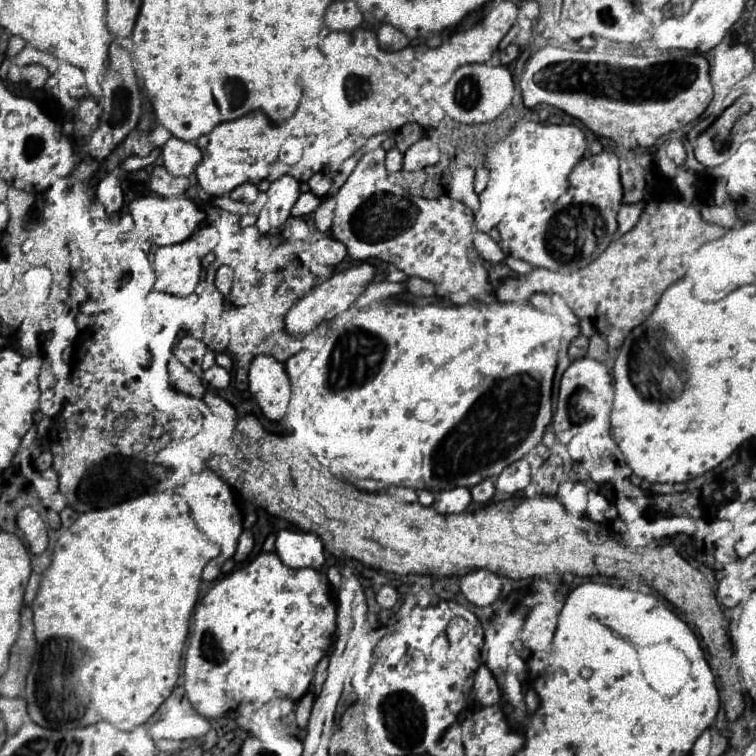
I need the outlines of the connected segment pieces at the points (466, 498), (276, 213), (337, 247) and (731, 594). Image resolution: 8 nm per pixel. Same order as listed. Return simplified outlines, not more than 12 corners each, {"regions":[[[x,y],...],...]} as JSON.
{"regions":[[[467,487],[441,491],[437,513],[463,513],[471,503]],[[291,175],[271,181],[267,209],[273,227],[291,217],[299,181]],[[325,235],[313,243],[315,259],[337,265],[347,257],[347,247]],[[723,577],[717,599],[723,607],[737,607],[743,585],[735,577]]]}

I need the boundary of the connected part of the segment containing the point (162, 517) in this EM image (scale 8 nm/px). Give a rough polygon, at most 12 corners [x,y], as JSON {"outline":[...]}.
{"outline":[[175,491],[81,513],[27,711],[147,723],[215,545]]}

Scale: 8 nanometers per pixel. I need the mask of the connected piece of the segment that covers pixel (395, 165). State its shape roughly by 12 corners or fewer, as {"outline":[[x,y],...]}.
{"outline":[[399,149],[387,151],[385,167],[389,173],[403,169],[403,153]]}

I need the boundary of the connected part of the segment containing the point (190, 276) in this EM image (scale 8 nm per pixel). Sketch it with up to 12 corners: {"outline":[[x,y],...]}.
{"outline":[[199,227],[155,251],[155,289],[191,295],[219,233]]}

